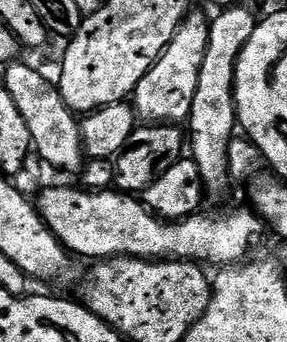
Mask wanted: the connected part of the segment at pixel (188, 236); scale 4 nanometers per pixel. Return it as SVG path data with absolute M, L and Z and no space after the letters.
M76 187L77 189L45 189L41 193L41 198L36 198L35 204L41 214L41 218L45 220L45 225L57 236L58 241L65 246L70 254L76 255L78 253L81 257L97 257L93 259L108 259L110 257L141 257L145 261L156 261L158 259L180 259L182 261L192 261L194 263L206 263L210 261L216 267L228 267L244 262L250 256L253 245L257 245L261 241L261 236L267 232L267 225L254 212L252 208L233 209L230 213L217 213L214 217L201 217L202 215L194 215L186 217L183 221L166 221L157 216L155 213L150 213L145 208L144 204L136 196L126 195L120 191L90 191L84 187Z

